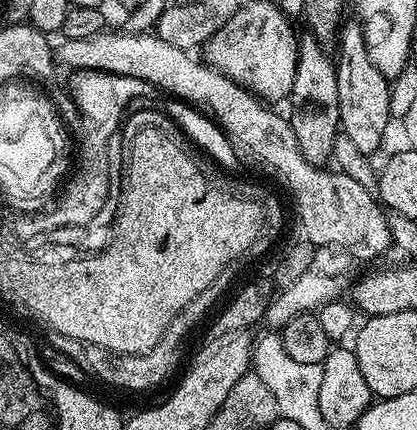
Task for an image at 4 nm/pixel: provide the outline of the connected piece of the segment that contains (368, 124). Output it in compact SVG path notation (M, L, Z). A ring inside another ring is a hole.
M342 23L339 29L341 53L336 53L337 81L339 82L340 131L364 156L372 157L381 148L381 139L389 128L389 84L390 81L371 62L367 54L367 42L363 38L360 23Z

